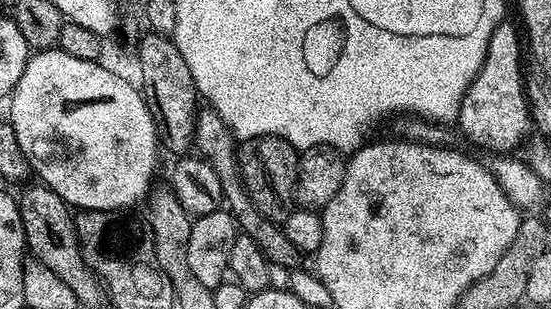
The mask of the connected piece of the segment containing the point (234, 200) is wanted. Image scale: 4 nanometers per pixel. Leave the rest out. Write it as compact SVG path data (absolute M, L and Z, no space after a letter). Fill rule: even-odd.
M202 109L195 114L192 147L201 159L208 165L212 165L216 177L220 177L222 202L225 210L229 211L237 221L239 232L252 237L273 262L293 264L294 255L296 256L295 248L286 242L283 228L275 223L273 219L264 217L264 213L260 213L260 209L256 209L256 205L242 180L242 170L238 164L239 144L236 142L234 134L230 132L230 126L214 110L204 109L203 111Z

